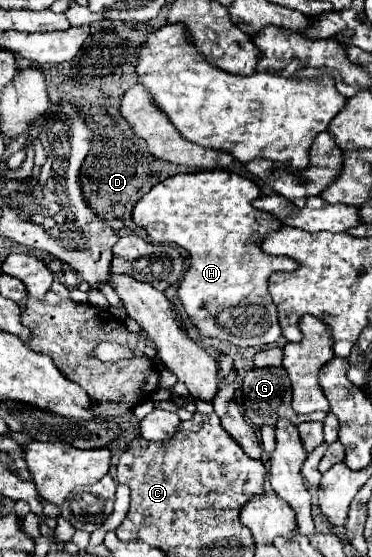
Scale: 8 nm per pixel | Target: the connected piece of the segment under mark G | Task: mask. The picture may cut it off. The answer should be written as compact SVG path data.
M282 366L278 368L252 368L242 382L242 406L244 406L244 414L250 426L254 428L262 428L262 426L276 426L276 422L280 418L290 420L294 426L302 424L302 422L322 422L326 418L326 414L308 414L308 416L298 416L292 412L292 390L290 390L290 380L288 374Z

